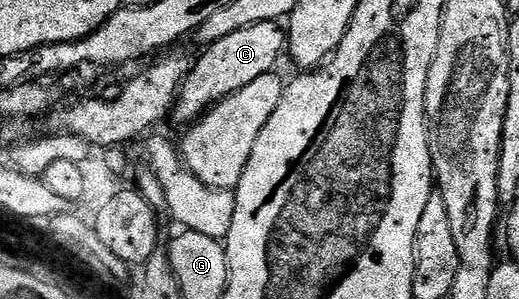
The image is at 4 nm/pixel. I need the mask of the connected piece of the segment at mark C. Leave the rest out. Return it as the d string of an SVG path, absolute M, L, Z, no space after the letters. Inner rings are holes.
M263 22L250 28L238 28L230 36L222 36L214 44L203 47L204 55L193 61L192 71L180 85L180 94L172 108L171 117L180 122L195 123L204 117L217 102L230 97L234 92L254 84L258 76L273 73L277 69L276 61L286 50L286 30L280 22Z

